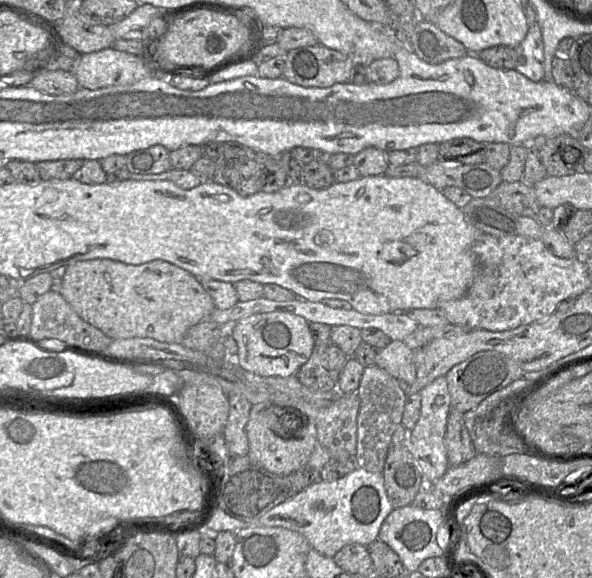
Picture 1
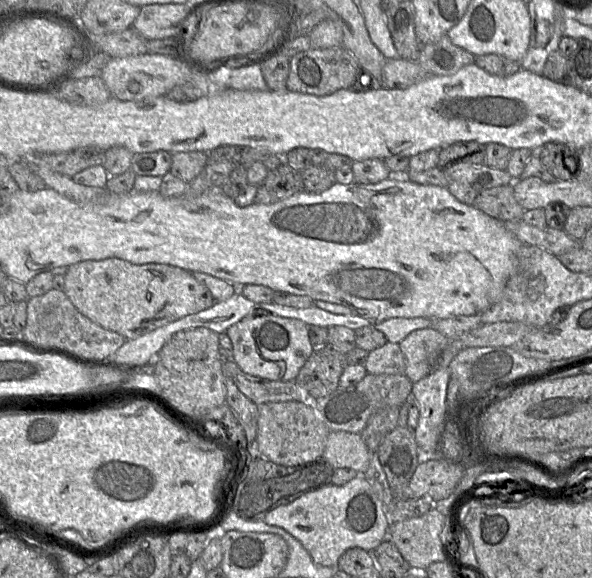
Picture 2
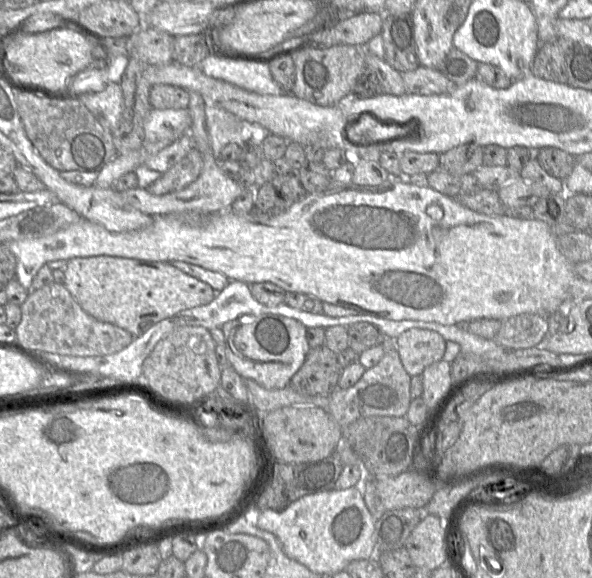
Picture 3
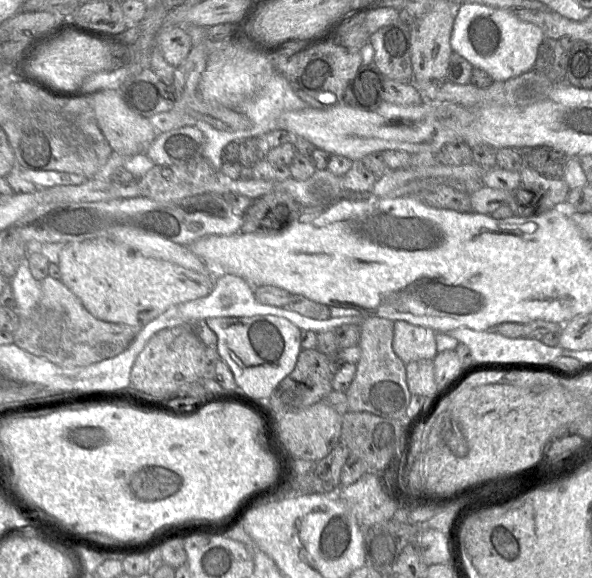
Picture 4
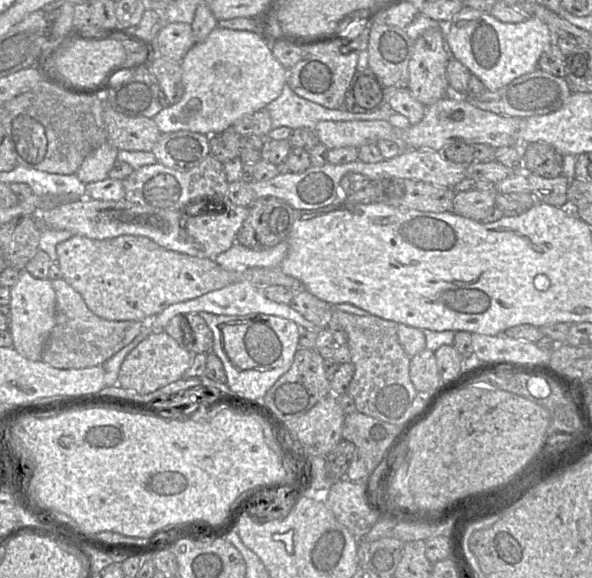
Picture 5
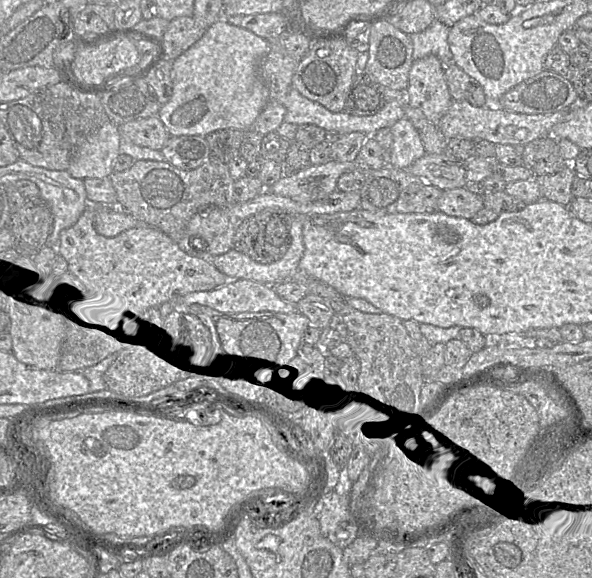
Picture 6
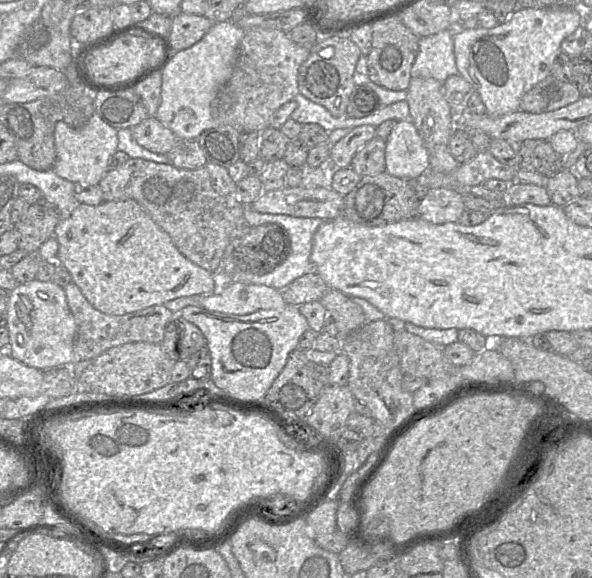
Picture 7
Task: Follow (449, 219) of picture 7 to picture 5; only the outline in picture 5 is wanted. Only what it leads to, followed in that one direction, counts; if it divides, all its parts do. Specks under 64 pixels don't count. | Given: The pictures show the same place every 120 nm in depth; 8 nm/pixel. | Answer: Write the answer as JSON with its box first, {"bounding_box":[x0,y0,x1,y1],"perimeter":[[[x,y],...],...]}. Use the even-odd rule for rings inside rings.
{"bounding_box":[453,190,496,221],"perimeter":[[[480,190],[457,192],[453,201],[453,212],[475,221],[481,221],[490,209],[496,206],[496,193]]]}

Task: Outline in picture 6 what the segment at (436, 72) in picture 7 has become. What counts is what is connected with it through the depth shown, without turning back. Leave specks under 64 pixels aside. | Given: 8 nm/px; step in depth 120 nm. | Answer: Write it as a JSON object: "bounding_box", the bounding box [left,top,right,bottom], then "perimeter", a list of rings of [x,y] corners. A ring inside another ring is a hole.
{"bounding_box":[408,19,454,66],"perimeter":[[[435,19],[424,31],[408,34],[413,43],[413,60],[437,56],[444,66],[454,63],[448,43],[449,27]]]}

